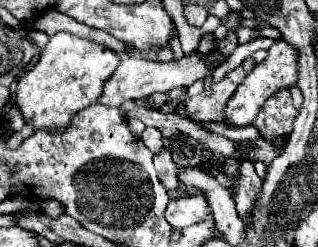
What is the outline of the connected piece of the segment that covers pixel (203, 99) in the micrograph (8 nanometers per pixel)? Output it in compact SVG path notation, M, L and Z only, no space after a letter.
M248 57L239 68L229 72L221 82L213 84L211 94L201 93L189 98L185 102L187 116L195 122L201 122L201 124L205 124L205 122L222 122L224 120L223 110L227 101L255 65L256 62L253 57Z

